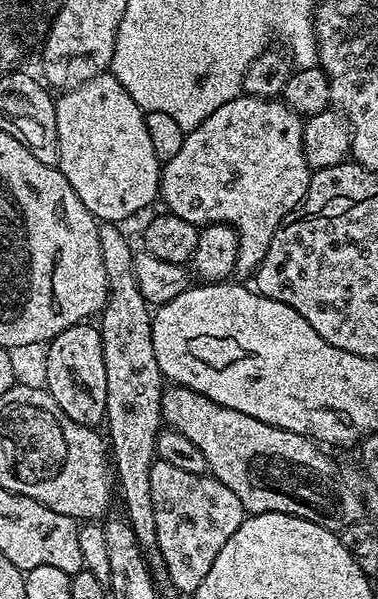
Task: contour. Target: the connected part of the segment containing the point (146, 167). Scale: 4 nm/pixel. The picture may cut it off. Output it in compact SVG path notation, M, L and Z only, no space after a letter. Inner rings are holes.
M102 73L91 77L87 81L83 81L78 87L71 87L62 90L56 96L55 102L55 129L57 130L57 166L60 167L63 177L67 177L67 181L71 185L71 189L75 189L75 193L79 197L79 201L83 201L83 205L87 205L89 212L93 214L94 219L101 223L124 224L124 219L129 219L132 215L140 213L144 207L149 207L158 198L161 189L161 168L162 160L158 159L155 149L151 145L151 137L147 133L147 125L145 124L145 112L141 110L139 105L135 105L135 101L131 101L131 93L127 93L127 89L123 89L123 85L119 85L117 78L112 73Z

